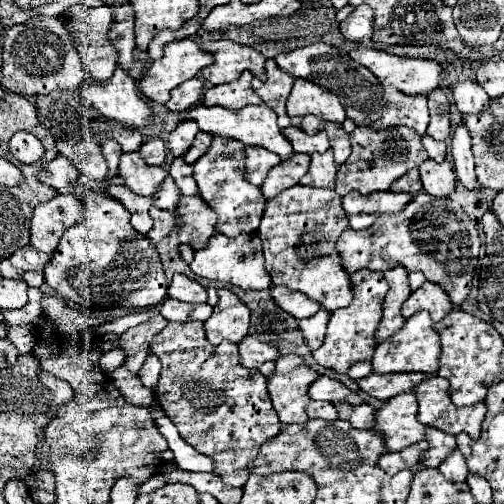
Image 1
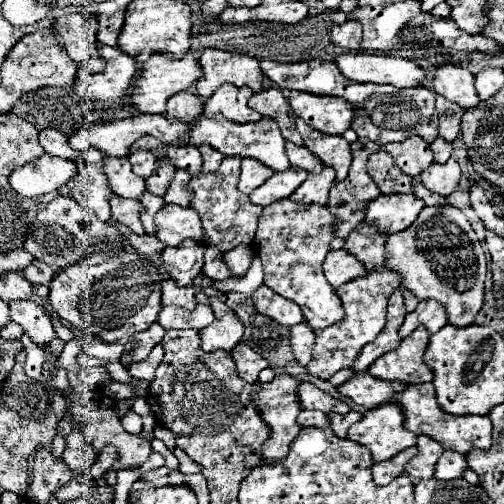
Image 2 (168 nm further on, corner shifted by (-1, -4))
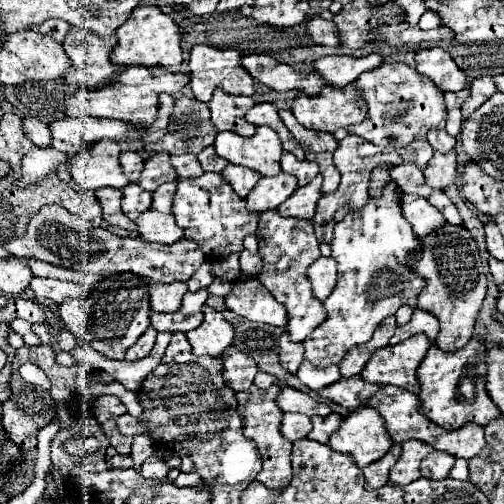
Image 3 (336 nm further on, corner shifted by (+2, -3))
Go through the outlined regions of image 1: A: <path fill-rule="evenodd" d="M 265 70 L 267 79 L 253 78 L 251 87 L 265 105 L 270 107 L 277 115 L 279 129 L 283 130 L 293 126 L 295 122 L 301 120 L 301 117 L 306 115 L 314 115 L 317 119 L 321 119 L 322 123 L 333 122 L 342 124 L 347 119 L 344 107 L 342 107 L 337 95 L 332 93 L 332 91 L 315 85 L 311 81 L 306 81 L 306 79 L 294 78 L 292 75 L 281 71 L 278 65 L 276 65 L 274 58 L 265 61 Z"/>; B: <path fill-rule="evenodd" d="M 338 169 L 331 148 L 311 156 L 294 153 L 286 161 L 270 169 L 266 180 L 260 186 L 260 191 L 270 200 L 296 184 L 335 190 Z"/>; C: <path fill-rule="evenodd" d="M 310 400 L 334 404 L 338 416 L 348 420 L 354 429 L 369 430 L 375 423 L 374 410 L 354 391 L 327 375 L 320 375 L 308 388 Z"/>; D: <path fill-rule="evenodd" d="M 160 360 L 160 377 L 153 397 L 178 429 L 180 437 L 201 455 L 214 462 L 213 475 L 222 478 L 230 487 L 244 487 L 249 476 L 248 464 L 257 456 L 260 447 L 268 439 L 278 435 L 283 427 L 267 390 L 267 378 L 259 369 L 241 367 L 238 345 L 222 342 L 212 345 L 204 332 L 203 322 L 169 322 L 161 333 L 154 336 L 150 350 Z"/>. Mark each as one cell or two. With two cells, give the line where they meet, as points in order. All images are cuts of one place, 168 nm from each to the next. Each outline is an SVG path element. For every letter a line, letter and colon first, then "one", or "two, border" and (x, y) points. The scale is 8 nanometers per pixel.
A: two, border (295, 78), (285, 101), (286, 113), (294, 122)
B: two, border (311, 156), (307, 170), (299, 179), (299, 183)
C: two, border (362, 401), (360, 404), (351, 404), (345, 400), (338, 400), (334, 404)
D: one

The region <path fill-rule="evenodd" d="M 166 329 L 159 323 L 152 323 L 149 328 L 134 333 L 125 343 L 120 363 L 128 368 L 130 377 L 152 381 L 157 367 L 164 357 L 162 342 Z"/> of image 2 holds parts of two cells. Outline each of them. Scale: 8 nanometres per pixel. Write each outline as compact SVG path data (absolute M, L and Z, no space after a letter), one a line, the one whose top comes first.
M152 323L149 328L139 333L134 333L125 343L123 354L120 357L120 363L123 367L129 368L133 363L143 361L150 355L155 345L162 342L166 334L166 329L159 323Z
M161 344L155 345L155 347L153 347L153 350L150 352L150 355L147 355L143 361L133 363L128 368L130 377L148 382L152 381L152 379L155 378L155 372L163 357L163 346L161 346Z

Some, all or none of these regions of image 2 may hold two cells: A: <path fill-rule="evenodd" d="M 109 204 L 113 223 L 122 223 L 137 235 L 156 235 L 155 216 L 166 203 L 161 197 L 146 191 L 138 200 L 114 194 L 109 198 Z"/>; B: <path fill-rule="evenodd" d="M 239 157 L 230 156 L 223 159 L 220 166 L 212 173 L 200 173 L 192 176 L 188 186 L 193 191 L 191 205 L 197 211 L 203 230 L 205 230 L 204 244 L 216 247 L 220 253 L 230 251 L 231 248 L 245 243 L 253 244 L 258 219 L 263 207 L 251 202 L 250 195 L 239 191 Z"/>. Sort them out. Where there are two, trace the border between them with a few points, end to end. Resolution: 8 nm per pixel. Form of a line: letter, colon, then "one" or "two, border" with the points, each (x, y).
A: two, border (138, 200), (141, 206), (139, 218), (145, 233)
B: one

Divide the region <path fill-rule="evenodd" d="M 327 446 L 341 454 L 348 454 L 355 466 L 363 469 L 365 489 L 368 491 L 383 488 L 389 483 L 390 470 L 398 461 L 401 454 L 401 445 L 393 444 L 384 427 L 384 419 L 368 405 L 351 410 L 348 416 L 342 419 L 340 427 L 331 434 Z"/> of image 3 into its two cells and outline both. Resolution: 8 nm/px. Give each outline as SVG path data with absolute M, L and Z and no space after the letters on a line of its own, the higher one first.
M366 404L351 410L327 443L337 453L348 454L360 469L382 458L392 445L384 419Z
M393 444L382 458L364 467L365 489L371 491L387 486L387 483L389 483L390 470L398 461L401 450L401 445Z

